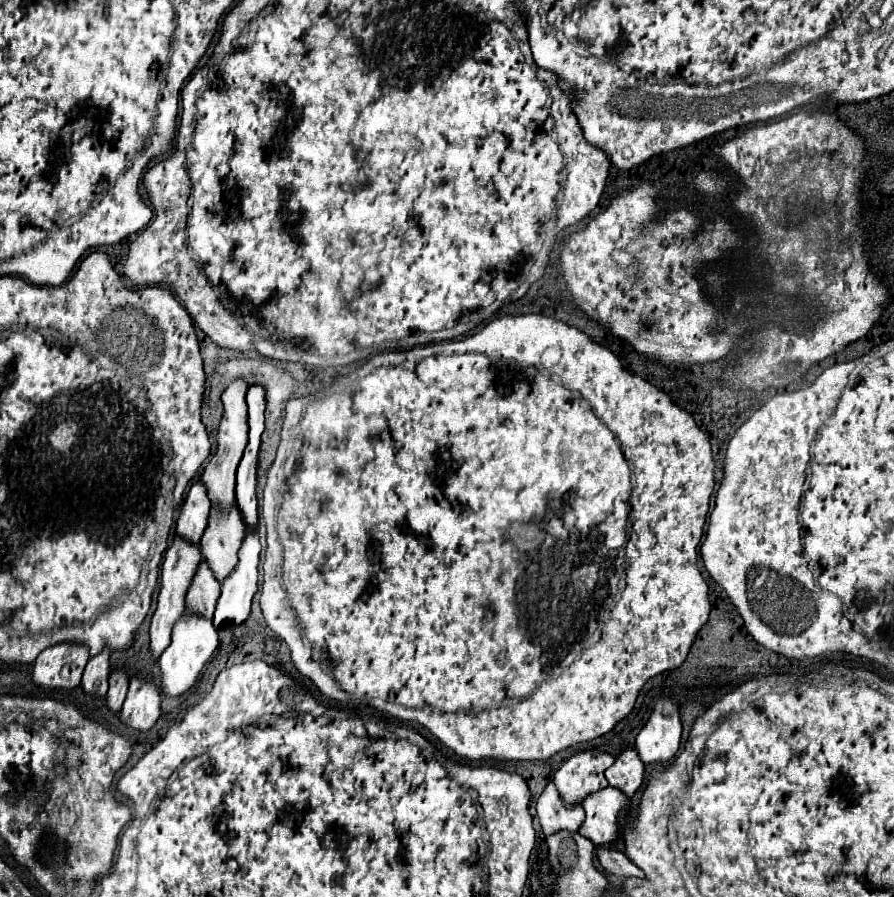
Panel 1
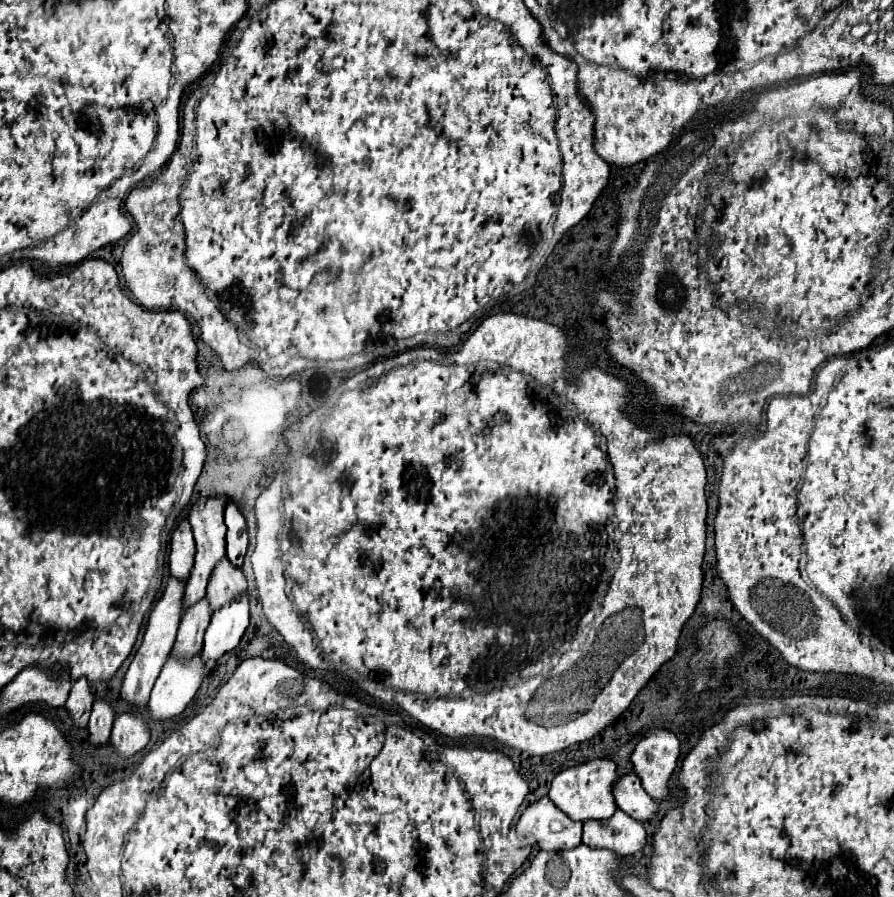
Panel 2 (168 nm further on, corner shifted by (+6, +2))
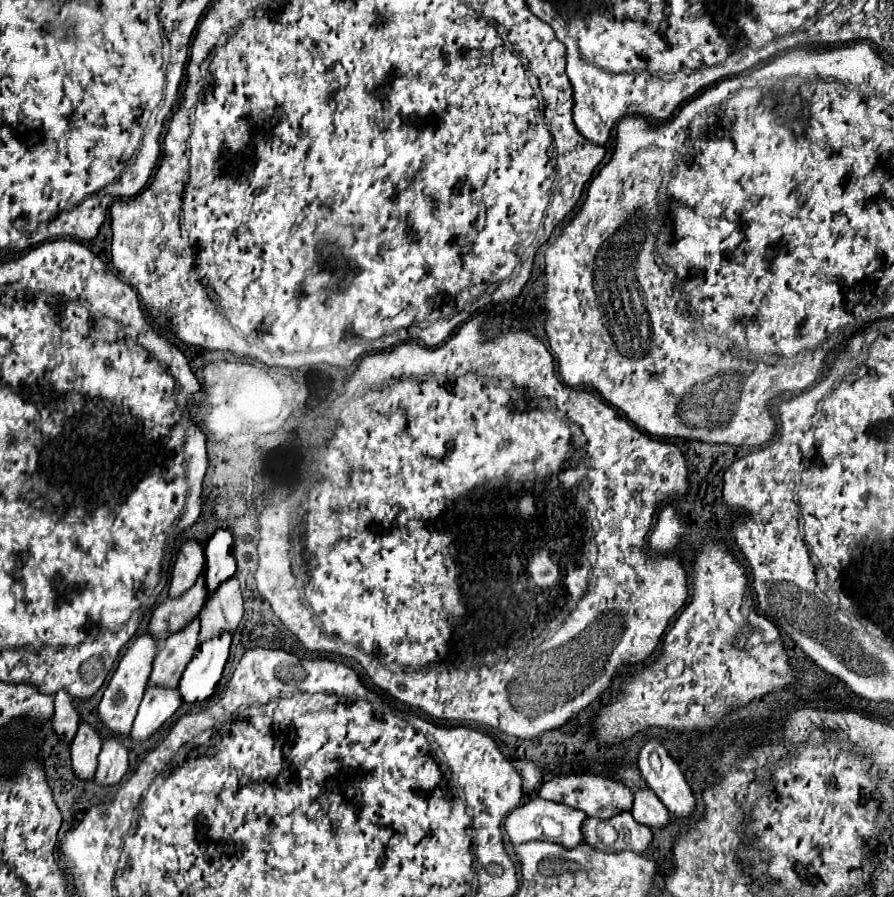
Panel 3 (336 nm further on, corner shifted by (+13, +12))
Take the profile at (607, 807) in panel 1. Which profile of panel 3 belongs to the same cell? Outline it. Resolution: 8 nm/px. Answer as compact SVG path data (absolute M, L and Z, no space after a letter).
M619 812L609 820L585 818L583 832L585 840L593 848L605 852L621 852L621 850L643 852L653 838L651 828L637 824L637 820L631 818L631 812Z

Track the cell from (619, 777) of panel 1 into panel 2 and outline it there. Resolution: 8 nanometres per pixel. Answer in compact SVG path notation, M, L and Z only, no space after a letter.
M634 772L616 780L614 794L618 808L638 822L650 822L658 814L658 804L646 794Z

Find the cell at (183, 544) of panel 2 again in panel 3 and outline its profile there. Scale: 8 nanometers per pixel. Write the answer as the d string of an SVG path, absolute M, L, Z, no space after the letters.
M185 540L177 552L175 566L171 570L171 582L169 582L169 596L181 596L187 588L193 586L199 572L203 570L205 556L203 546L197 540Z

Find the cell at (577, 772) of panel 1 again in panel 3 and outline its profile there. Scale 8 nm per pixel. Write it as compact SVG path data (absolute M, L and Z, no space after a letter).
M587 770L571 772L571 774L565 774L565 776L555 776L553 780L543 784L539 796L545 798L545 800L553 800L553 802L565 802L567 806L579 808L587 816L595 816L595 818L601 818L601 820L607 820L621 810L629 810L631 802L633 802L633 792L629 790L629 786L613 780L607 774L593 774L593 772L587 772Z

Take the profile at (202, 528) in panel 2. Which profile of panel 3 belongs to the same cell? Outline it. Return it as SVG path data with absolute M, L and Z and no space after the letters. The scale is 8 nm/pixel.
M203 570L193 588L189 588L189 592L183 592L183 596L179 598L167 598L153 610L149 632L153 632L157 640L161 640L163 634L181 630L191 618L197 616L205 598L207 592L205 592L205 570Z

